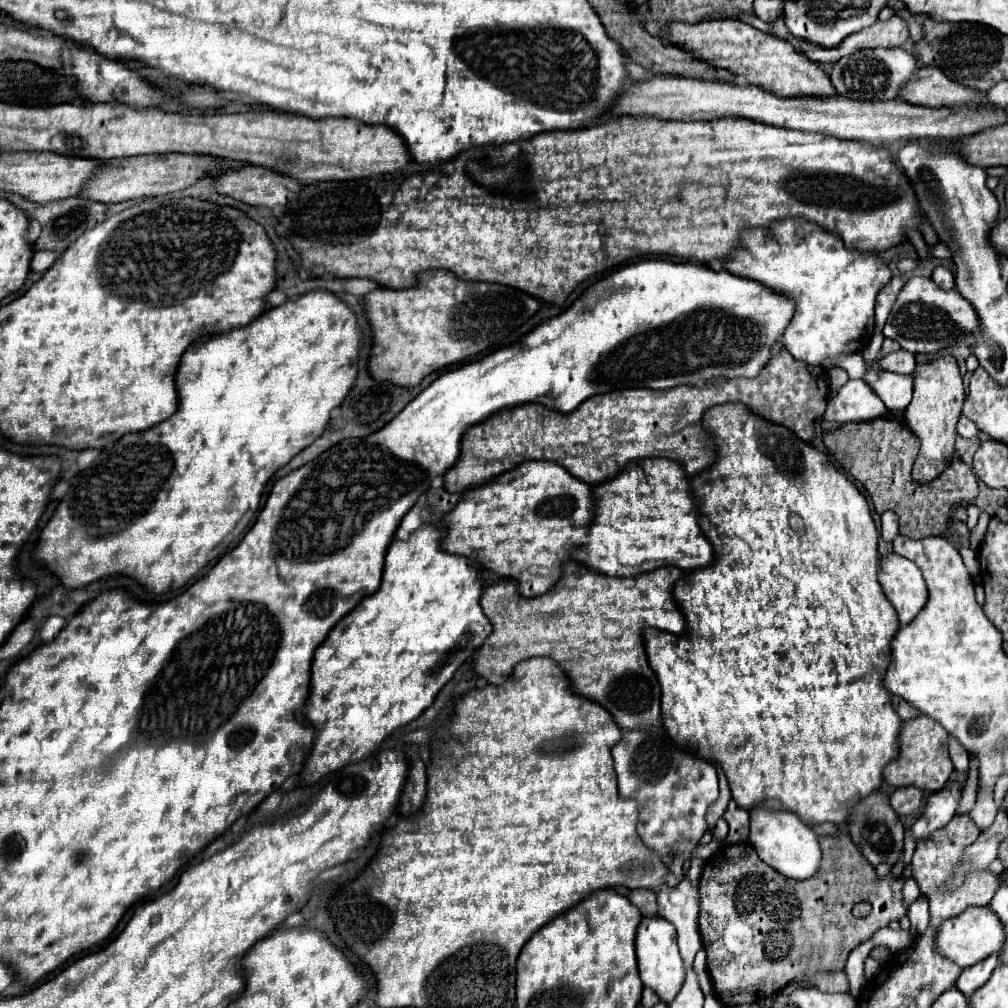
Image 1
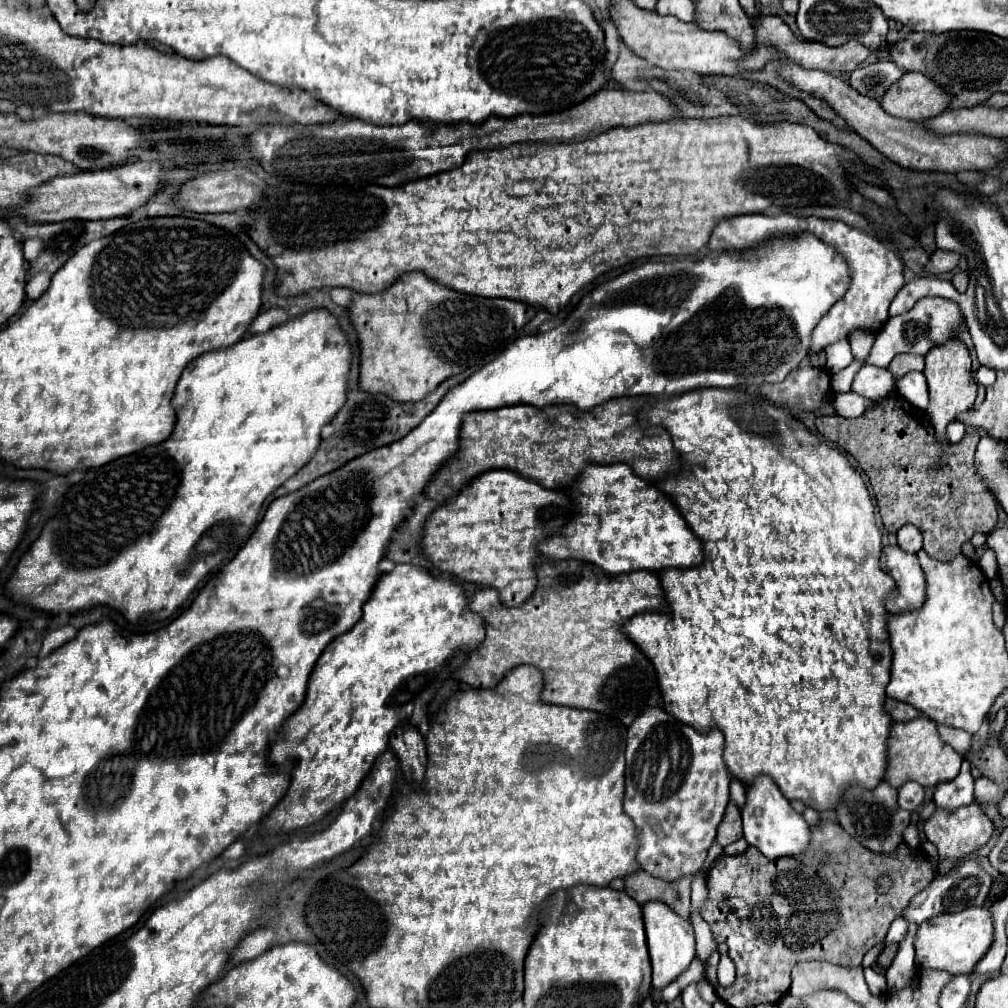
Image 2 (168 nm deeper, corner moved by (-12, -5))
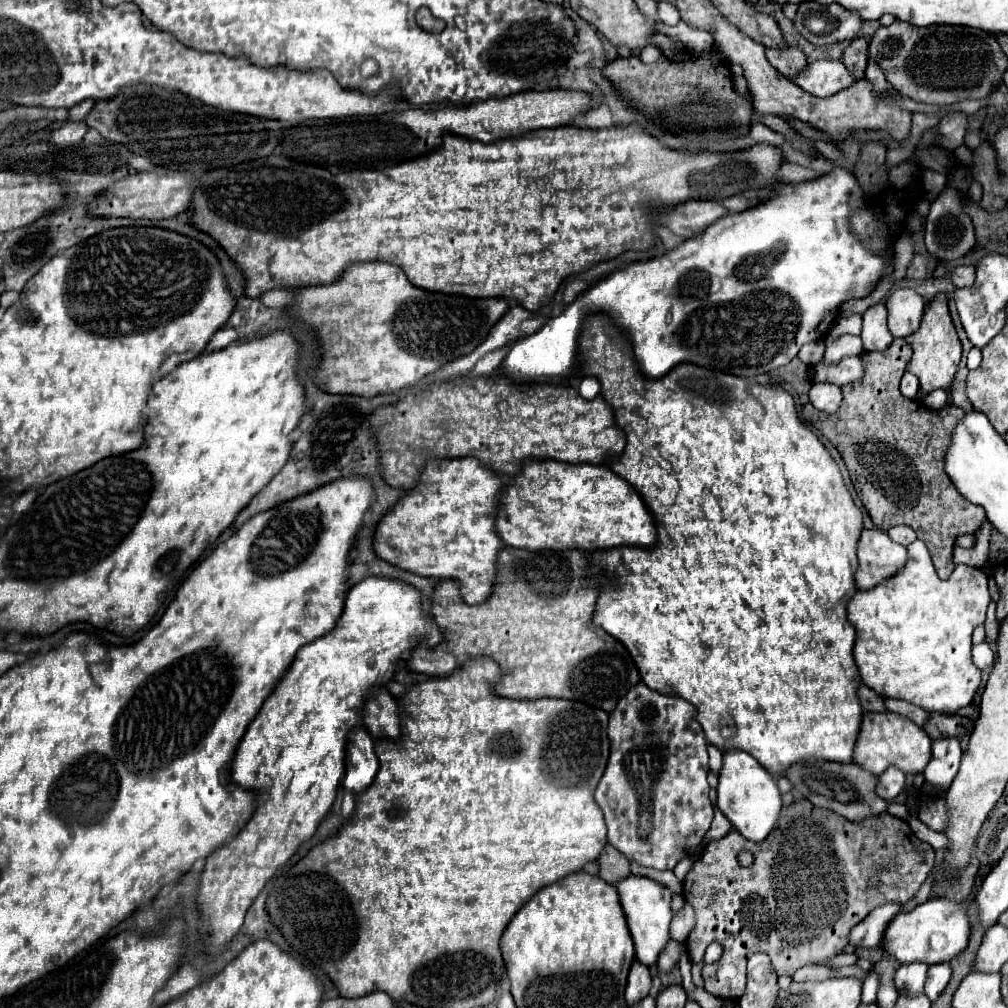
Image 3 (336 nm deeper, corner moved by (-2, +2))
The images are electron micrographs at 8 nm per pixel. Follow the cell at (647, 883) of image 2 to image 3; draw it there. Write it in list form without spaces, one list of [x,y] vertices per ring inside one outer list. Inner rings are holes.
[[[607,844],[607,848],[603,850],[599,858],[599,868],[601,868],[599,876],[613,886],[617,886],[621,880],[631,876],[631,862],[611,844]]]

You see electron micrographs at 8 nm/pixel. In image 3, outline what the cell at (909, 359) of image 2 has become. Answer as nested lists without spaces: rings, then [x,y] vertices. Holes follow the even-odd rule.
[[[899,338],[883,352],[863,352],[865,378],[859,384],[841,388],[841,408],[833,414],[803,408],[801,414],[841,452],[873,524],[881,530],[889,530],[897,524],[915,528],[917,538],[929,548],[939,578],[949,578],[955,568],[955,538],[959,534],[975,534],[987,516],[981,506],[971,504],[959,494],[945,472],[945,454],[951,446],[951,434],[965,418],[965,412],[951,404],[933,412],[917,400],[907,400],[899,392],[899,380],[911,354],[911,346]]]

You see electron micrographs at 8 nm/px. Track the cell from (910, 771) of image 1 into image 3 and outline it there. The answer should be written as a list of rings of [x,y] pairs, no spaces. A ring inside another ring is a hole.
[[[865,712],[853,762],[873,772],[875,776],[883,774],[889,766],[897,766],[905,774],[921,774],[931,762],[931,746],[933,740],[927,736],[927,732],[909,718],[895,712]]]

